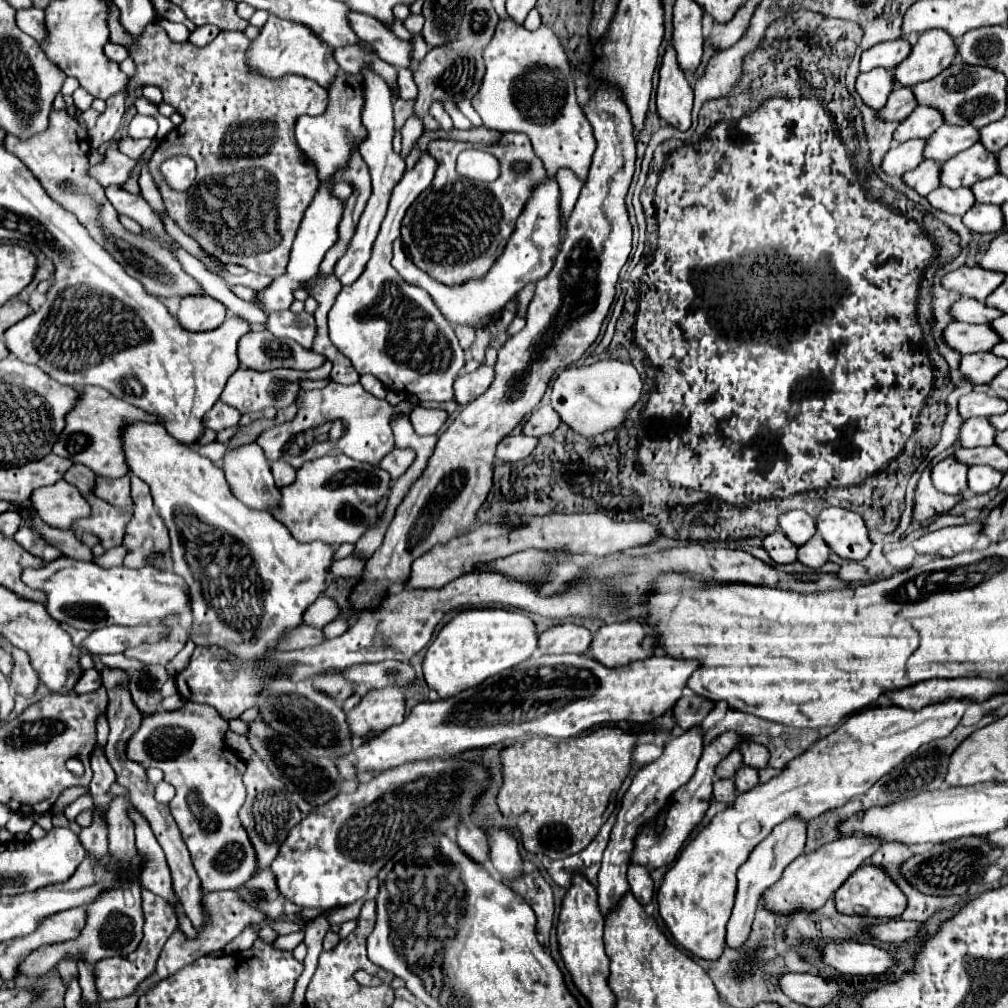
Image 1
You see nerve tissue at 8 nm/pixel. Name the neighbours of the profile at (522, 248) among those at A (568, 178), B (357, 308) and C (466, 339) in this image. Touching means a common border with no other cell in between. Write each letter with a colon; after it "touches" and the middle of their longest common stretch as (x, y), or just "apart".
A: touches (559, 201)
B: touches (417, 286)
C: touches (465, 325)

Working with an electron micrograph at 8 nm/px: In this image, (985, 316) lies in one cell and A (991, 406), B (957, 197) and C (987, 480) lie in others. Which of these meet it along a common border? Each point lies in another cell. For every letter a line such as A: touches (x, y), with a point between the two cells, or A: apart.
A: apart
B: apart
C: apart

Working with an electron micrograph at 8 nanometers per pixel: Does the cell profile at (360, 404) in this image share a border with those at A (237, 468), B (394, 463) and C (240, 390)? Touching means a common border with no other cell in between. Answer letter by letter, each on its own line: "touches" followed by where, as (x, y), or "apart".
A: touches (274, 461)
B: touches (387, 454)
C: touches (296, 395)

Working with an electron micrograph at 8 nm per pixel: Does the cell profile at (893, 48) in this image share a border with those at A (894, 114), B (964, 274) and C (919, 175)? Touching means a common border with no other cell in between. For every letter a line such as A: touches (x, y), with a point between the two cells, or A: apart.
A: apart
B: apart
C: apart

